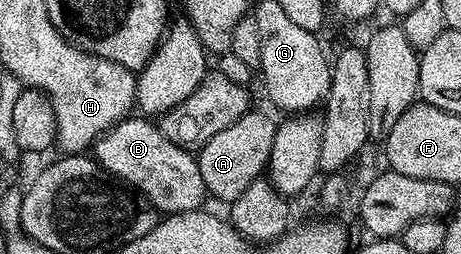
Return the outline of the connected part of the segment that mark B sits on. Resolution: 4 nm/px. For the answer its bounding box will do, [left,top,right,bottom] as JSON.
[94,116,209,215]

